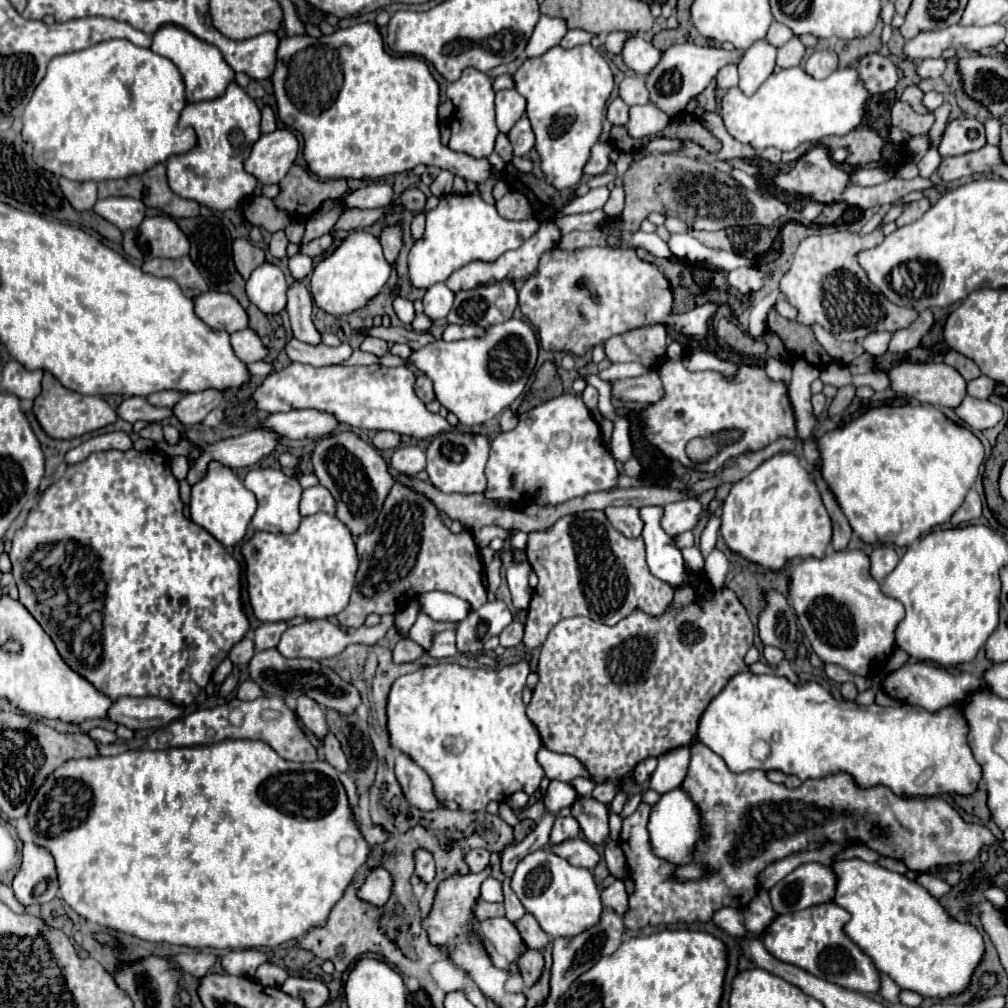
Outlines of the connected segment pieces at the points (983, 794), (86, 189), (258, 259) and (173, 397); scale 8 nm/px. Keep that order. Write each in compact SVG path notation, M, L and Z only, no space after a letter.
M983 783L979 785L979 789L973 795L967 795L967 797L955 795L953 799L955 799L957 807L961 807L965 813L971 813L971 815L979 817L983 823L991 819L991 811L987 807L987 789L983 787Z
M59 179L61 191L67 197L67 201L71 203L71 207L75 211L87 211L93 209L95 201L97 201L97 183L95 181L85 181L85 183L77 183L77 181L69 181L69 179Z
M235 239L233 241L233 261L241 277L247 279L251 271L265 261L265 253L259 247L251 245L247 239Z
M159 391L159 393L151 393L147 397L147 401L155 407L173 407L179 399L181 399L181 393L177 393L177 391Z

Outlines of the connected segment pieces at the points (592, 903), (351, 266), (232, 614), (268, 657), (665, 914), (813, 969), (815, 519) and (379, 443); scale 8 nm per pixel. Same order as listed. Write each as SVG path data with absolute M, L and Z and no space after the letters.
M539 849L521 859L511 877L511 887L523 907L535 915L541 929L551 937L575 937L601 921L603 903L593 875L587 869L573 867L549 849Z
M357 229L349 233L331 255L317 263L311 275L311 295L315 303L331 315L351 313L379 293L379 289L389 279L389 273L391 265L383 257L379 239L363 229Z
M157 449L149 451L103 451L91 453L85 461L67 465L65 475L53 483L37 507L27 515L25 525L15 531L13 547L9 551L13 563L13 577L19 589L21 605L43 625L49 633L61 657L69 663L73 671L79 671L87 681L91 681L101 693L117 697L161 697L177 705L191 705L199 691L209 683L215 667L227 657L227 651L243 639L249 629L247 617L241 611L241 589L239 589L239 563L223 549L223 545L211 537L203 527L189 521L183 513L183 503L179 499L179 481L173 477L169 459L163 461L163 455Z
M277 649L255 653L247 665L247 673L249 673L249 679L257 683L267 695L279 695L279 697L291 697L291 699L297 699L299 695L307 695L313 701L317 701L321 707L335 709L343 715L353 713L361 703L359 691L353 685L339 679L339 675L329 667L313 659L287 659Z
M703 743L691 747L691 763L689 763L689 773L683 781L683 791L689 795L689 799L695 803L701 815L701 835L695 845L695 859L699 859L705 865L705 873L701 875L701 879L695 881L673 879L673 871L677 869L677 865L657 857L651 847L647 823L653 805L641 803L633 815L623 819L623 833L619 839L619 845L627 857L629 875L635 881L635 893L629 897L629 911L623 917L629 929L639 929L645 923L669 925L677 921L685 921L685 923L711 921L713 911L723 905L733 905L743 909L757 893L759 873L771 863L803 851L809 839L815 843L825 839L829 839L831 843L857 841L883 857L903 861L911 871L931 871L935 867L941 869L949 865L967 863L973 861L983 847L993 847L993 845L1005 847L1005 841L999 841L985 825L965 823L961 815L947 801L939 797L905 799L895 795L889 787L861 787L845 771L821 779L807 779L801 783L801 787L789 789L785 785L771 783L765 777L765 771L761 769L743 771L743 773L729 771L723 759Z
M833 901L795 911L791 915L777 915L765 929L763 943L767 951L779 961L797 965L819 979L825 979L849 991L879 993L879 969L871 961L871 957L861 947L857 947L843 931L849 919L851 913Z
M779 453L733 485L721 507L721 537L731 553L781 571L793 559L827 555L831 519L809 471L793 453Z
M377 431L371 439L371 443L381 451L381 449L393 449L399 445L399 435L391 431Z

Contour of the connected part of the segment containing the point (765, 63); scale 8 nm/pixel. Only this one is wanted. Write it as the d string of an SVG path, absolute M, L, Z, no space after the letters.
M767 39L753 43L739 61L739 89L745 95L753 95L759 85L775 71L775 61L777 47L773 47Z

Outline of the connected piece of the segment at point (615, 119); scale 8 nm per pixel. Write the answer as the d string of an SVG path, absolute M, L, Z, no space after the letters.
M617 97L617 99L613 99L611 103L609 103L609 107L607 107L607 119L613 123L613 125L625 125L627 123L627 119L629 119L629 107Z

